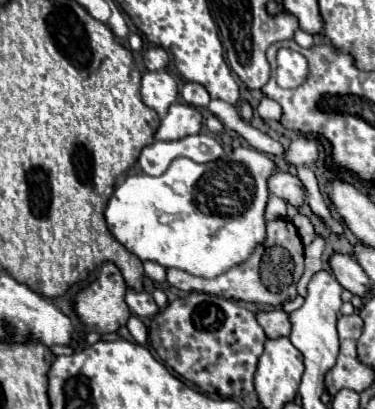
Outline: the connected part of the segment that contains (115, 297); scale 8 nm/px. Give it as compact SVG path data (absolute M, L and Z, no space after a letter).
M106 261L100 265L100 275L96 281L92 281L88 287L80 289L74 297L72 297L72 307L80 319L80 323L84 325L84 335L82 335L82 341L88 333L96 331L100 335L106 335L106 333L112 333L112 331L118 331L120 327L126 325L128 317L130 317L130 309L128 305L124 303L124 293L126 293L126 283L122 279L122 273L120 269Z

